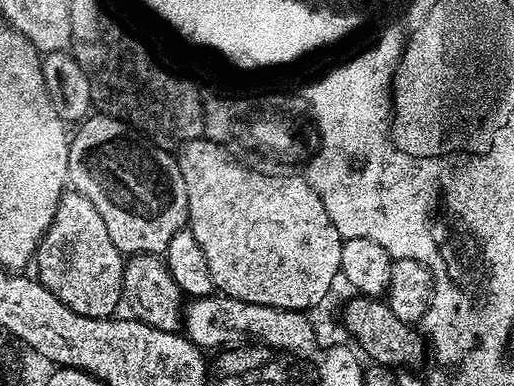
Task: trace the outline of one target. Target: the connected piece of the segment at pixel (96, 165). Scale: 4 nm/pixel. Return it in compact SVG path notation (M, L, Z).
M89 114L88 118L75 128L76 135L74 131L68 145L68 183L71 190L86 197L86 201L94 205L94 210L102 216L102 222L110 233L110 241L114 241L121 255L163 256L174 235L185 230L188 222L186 181L180 172L177 156L171 155L164 148L167 146L161 145L131 122L115 114L96 114Z

